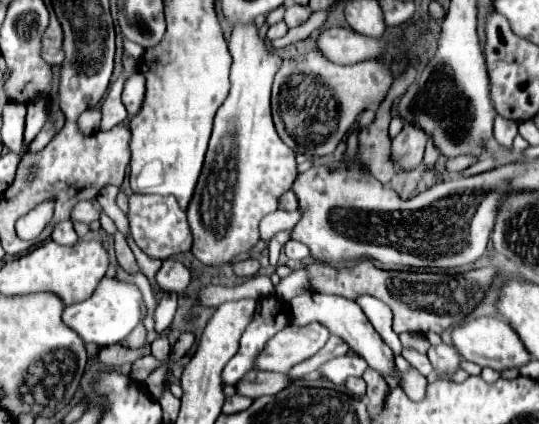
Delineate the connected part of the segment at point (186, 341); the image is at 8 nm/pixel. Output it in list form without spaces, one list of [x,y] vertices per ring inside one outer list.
[[[187,331],[187,333],[183,333],[183,335],[179,337],[179,341],[175,343],[175,353],[171,355],[171,359],[175,359],[175,361],[177,361],[177,359],[181,359],[181,357],[191,349],[193,341],[195,341],[195,335],[193,335],[193,333],[189,333],[189,331]]]

